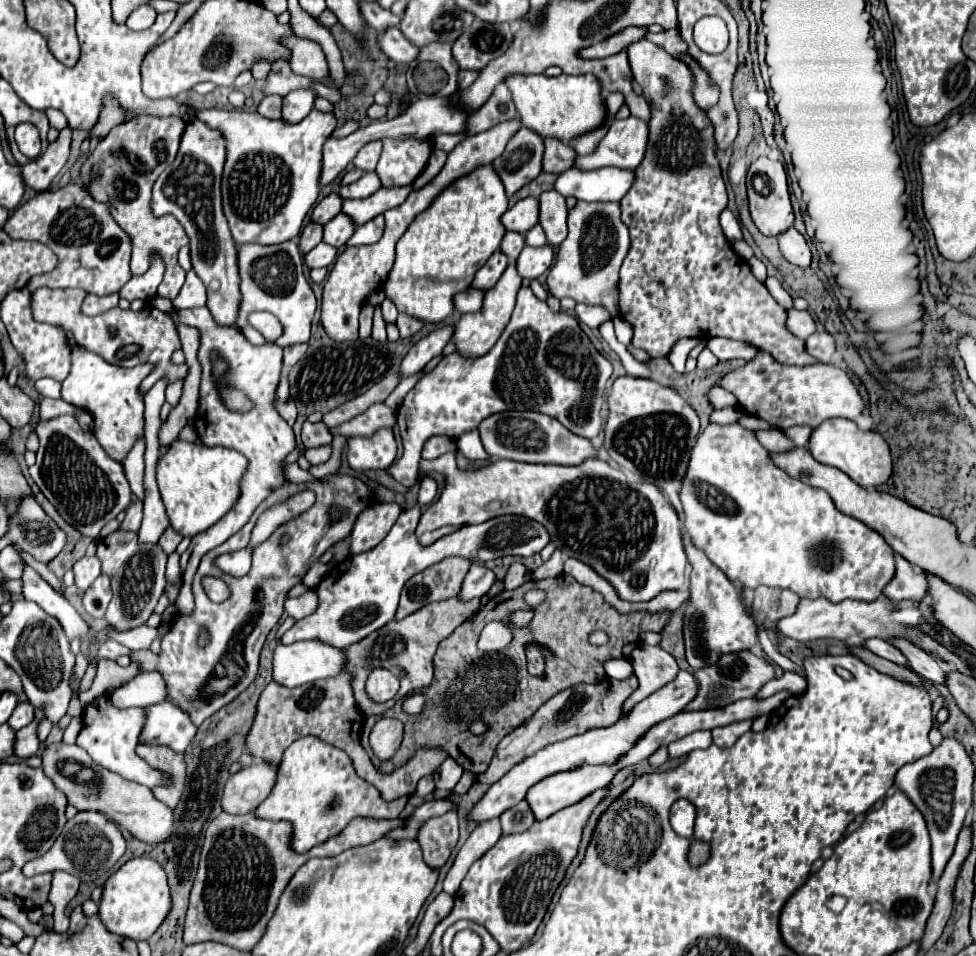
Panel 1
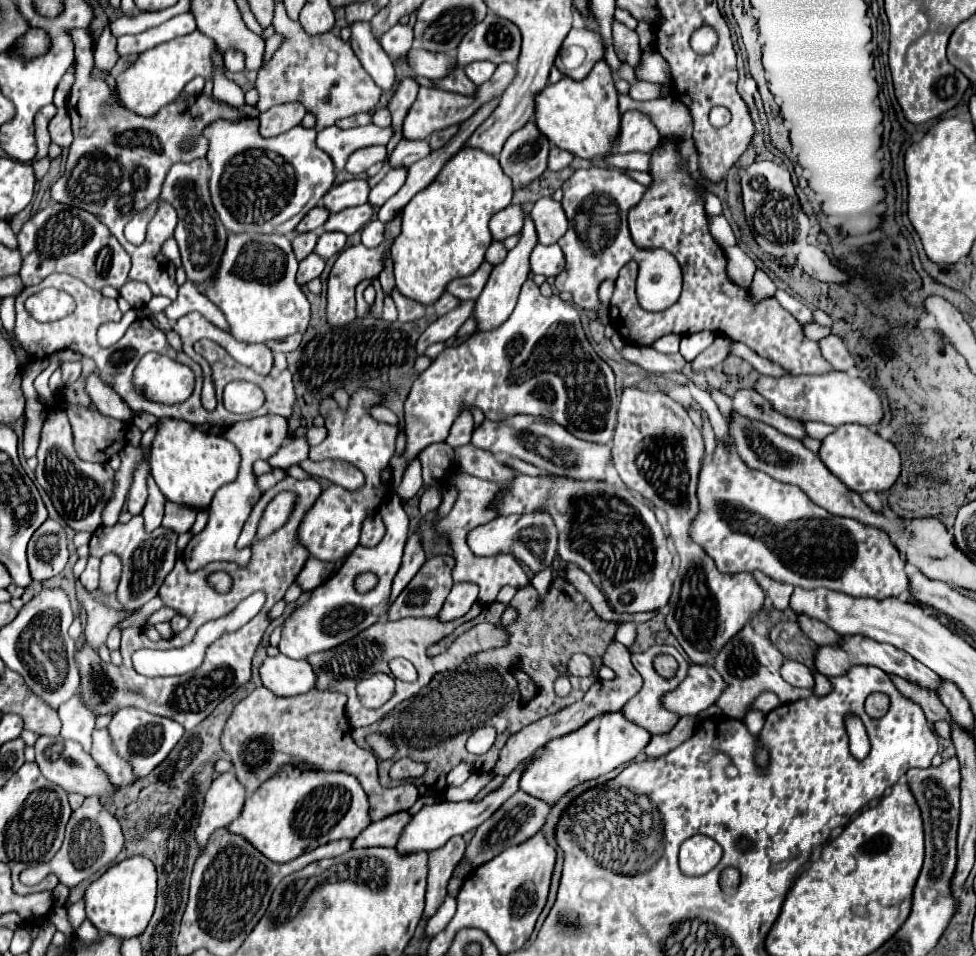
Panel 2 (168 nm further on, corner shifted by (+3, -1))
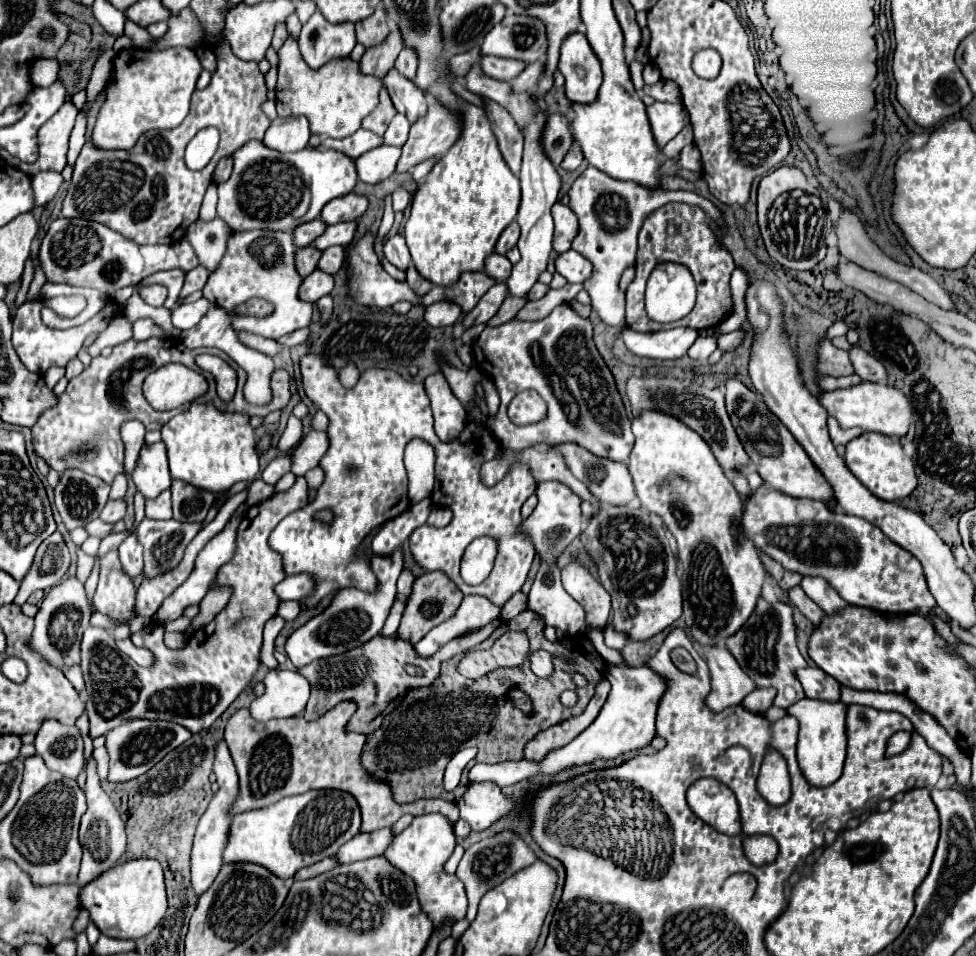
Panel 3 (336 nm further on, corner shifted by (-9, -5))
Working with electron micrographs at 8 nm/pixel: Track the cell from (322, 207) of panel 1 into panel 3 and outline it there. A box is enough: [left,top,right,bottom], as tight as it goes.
[294,219,326,247]

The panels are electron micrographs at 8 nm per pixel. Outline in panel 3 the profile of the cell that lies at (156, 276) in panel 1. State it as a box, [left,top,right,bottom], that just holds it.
[140,285,166,307]

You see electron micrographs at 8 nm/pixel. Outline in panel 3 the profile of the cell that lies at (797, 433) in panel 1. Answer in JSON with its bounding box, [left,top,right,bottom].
[828,417,862,445]

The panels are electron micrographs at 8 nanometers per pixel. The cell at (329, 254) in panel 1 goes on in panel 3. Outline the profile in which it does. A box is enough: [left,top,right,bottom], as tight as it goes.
[300,269,334,303]

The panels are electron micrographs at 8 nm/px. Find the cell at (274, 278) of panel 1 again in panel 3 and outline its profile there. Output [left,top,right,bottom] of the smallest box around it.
[204,231,312,339]

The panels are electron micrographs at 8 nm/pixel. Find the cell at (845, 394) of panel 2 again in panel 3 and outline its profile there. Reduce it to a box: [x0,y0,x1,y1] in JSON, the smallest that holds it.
[818,383,912,437]

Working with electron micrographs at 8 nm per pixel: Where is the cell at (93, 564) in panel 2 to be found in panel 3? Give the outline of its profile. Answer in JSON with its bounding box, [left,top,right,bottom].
[94,551,136,619]

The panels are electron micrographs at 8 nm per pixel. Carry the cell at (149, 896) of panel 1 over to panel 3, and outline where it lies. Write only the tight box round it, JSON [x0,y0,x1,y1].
[80,859,168,939]

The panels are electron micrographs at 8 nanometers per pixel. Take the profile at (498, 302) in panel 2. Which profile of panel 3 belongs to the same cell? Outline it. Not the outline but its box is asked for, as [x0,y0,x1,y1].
[466,63,560,299]

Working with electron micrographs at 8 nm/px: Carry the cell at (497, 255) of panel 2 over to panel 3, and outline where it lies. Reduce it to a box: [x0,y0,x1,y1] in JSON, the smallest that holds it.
[484,253,512,283]

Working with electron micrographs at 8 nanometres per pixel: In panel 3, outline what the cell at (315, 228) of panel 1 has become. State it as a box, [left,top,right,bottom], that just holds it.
[296,245,322,277]

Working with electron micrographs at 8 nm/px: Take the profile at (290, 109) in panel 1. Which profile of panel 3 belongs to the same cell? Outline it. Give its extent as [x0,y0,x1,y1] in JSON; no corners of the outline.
[262,117,310,153]

